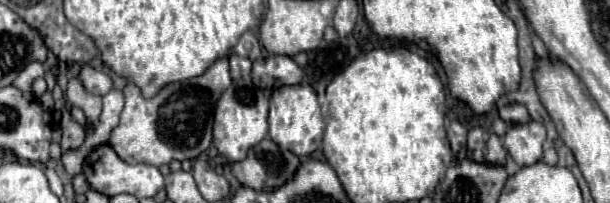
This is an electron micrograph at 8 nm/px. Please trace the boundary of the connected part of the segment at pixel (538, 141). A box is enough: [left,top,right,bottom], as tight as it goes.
[503,120,545,166]

